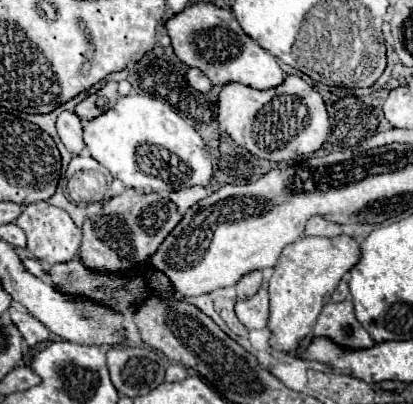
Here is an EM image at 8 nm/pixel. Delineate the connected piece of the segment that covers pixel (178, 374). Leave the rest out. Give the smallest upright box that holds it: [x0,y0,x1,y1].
[166,364,188,382]

